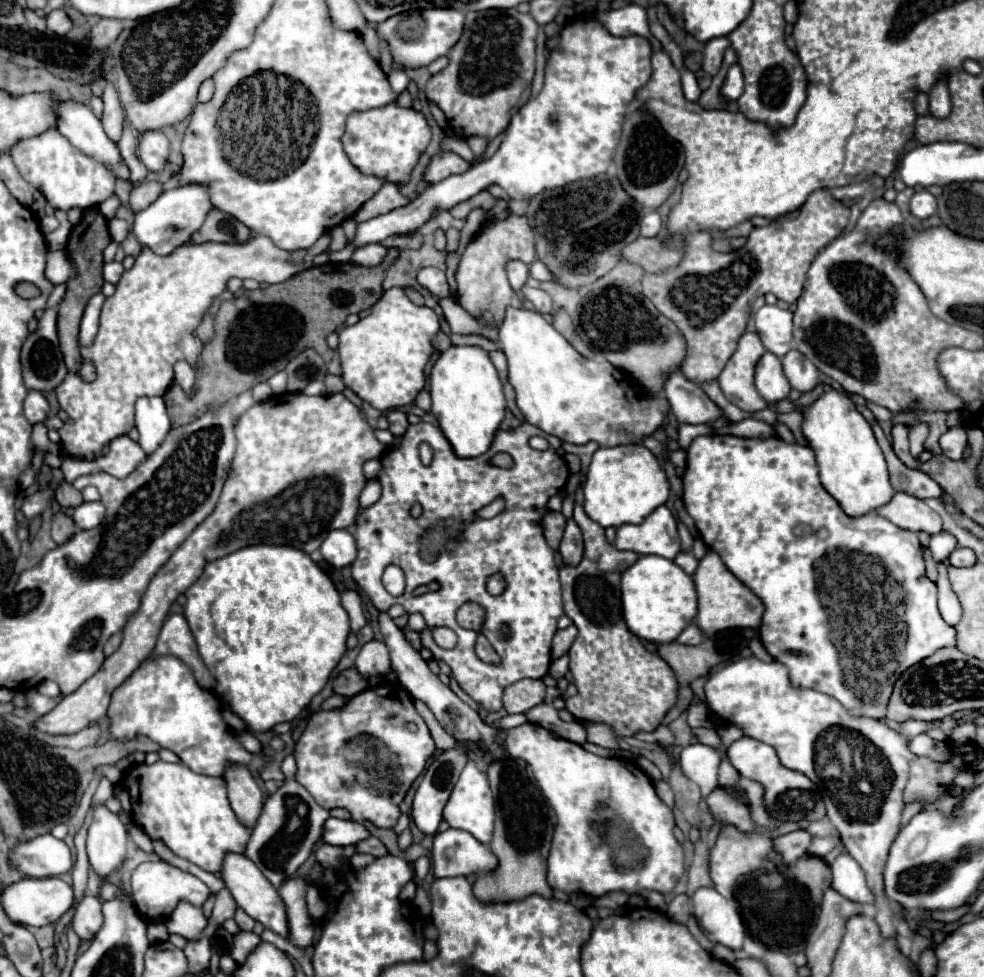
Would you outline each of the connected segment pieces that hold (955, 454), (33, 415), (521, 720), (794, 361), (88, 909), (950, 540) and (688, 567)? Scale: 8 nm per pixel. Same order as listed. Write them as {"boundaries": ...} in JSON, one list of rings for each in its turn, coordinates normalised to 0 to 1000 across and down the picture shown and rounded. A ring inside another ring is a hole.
{"boundaries":[[[[977,436],[964,438],[964,440],[956,446],[954,454],[956,454],[956,461],[958,461],[958,465],[960,465],[962,469],[975,471],[975,469],[979,469],[979,461],[981,461],[981,456],[983,456],[982,441],[979,440]]],[[[29,399],[27,407],[25,407],[25,414],[23,414],[23,422],[25,422],[25,428],[27,428],[32,434],[38,434],[38,432],[44,432],[44,430],[48,428],[50,414],[48,414],[48,409],[44,407],[42,401]]],[[[519,731],[519,733],[511,733],[509,737],[505,737],[505,739],[501,739],[501,743],[503,745],[523,745],[523,743],[529,743],[529,741],[534,741],[534,731]]],[[[804,358],[798,362],[796,379],[798,379],[798,385],[800,385],[804,397],[808,397],[812,401],[822,401],[832,393],[832,379],[812,358]]],[[[86,917],[76,929],[72,950],[78,954],[82,962],[92,962],[101,954],[103,948],[105,948],[105,933],[103,933],[101,919]]],[[[956,545],[956,549],[946,549],[944,563],[946,563],[950,575],[958,575],[971,563],[971,559],[973,559],[973,553],[964,545]]],[[[690,565],[688,571],[686,571],[688,579],[694,581],[698,588],[704,588],[706,581],[708,581],[708,571],[702,567],[702,565]]]]}

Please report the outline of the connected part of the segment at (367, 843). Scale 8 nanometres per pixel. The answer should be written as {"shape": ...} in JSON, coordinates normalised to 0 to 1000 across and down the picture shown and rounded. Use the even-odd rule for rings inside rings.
{"shape":[[[375,856],[375,858],[371,858],[371,860],[367,860],[367,862],[363,862],[361,864],[361,872],[369,872],[369,874],[377,874],[377,876],[391,876],[393,874],[393,870],[391,870],[391,866],[383,860],[383,858],[379,858],[379,856]]]}

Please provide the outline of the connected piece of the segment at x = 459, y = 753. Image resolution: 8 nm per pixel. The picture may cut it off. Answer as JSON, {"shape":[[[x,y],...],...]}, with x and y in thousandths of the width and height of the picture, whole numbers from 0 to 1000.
{"shape":[[[464,757],[462,766],[458,768],[450,768],[438,782],[436,786],[432,788],[430,792],[430,798],[422,811],[422,817],[420,817],[420,841],[424,843],[424,847],[430,852],[430,854],[442,854],[446,843],[448,843],[448,831],[450,831],[450,825],[454,823],[456,819],[456,813],[462,805],[462,800],[466,798],[468,794],[468,788],[473,786],[473,782],[477,780],[475,776],[475,762]]]}

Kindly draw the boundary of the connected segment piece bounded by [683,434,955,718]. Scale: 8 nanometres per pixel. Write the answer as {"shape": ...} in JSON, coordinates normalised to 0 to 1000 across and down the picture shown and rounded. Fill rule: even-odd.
{"shape":[[[708,446],[700,461],[698,461],[698,481],[694,485],[694,514],[702,530],[706,532],[706,538],[714,551],[714,555],[727,563],[737,579],[757,598],[761,600],[777,618],[775,637],[771,643],[773,657],[777,665],[794,680],[798,680],[804,688],[804,698],[810,702],[820,702],[826,706],[832,706],[836,710],[842,710],[851,714],[867,733],[887,733],[887,735],[899,735],[899,725],[908,706],[910,696],[920,688],[924,682],[948,671],[954,663],[971,661],[971,645],[958,637],[954,624],[952,624],[952,600],[940,590],[940,577],[938,577],[938,561],[934,557],[934,551],[930,545],[918,542],[910,538],[905,532],[883,526],[875,528],[871,532],[859,528],[855,524],[853,516],[838,504],[834,491],[832,491],[832,479],[828,473],[828,465],[822,456],[816,454],[802,454],[790,446],[782,448],[751,448],[751,446]]]}

